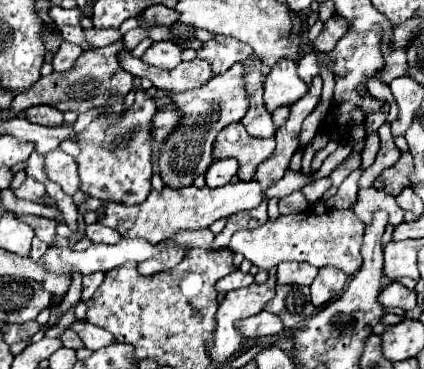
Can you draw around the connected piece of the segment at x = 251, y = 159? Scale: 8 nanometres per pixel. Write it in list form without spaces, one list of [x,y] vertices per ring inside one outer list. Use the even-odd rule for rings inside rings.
[[[231,123],[223,127],[215,139],[213,155],[221,157],[235,157],[239,161],[239,179],[251,181],[255,169],[261,161],[265,161],[275,151],[275,139],[255,139],[251,137],[243,123]]]

